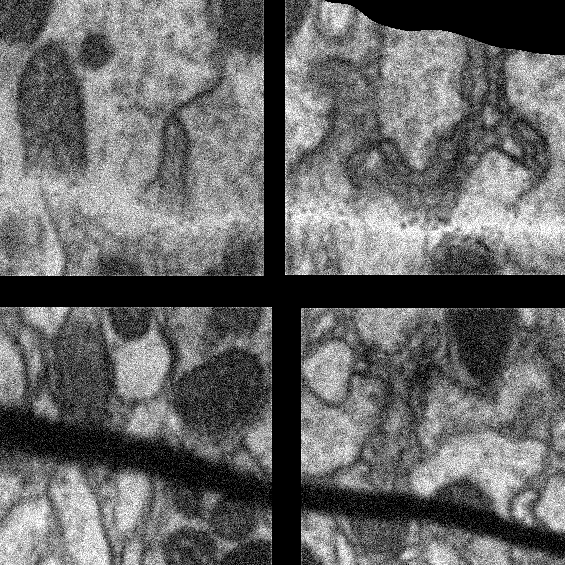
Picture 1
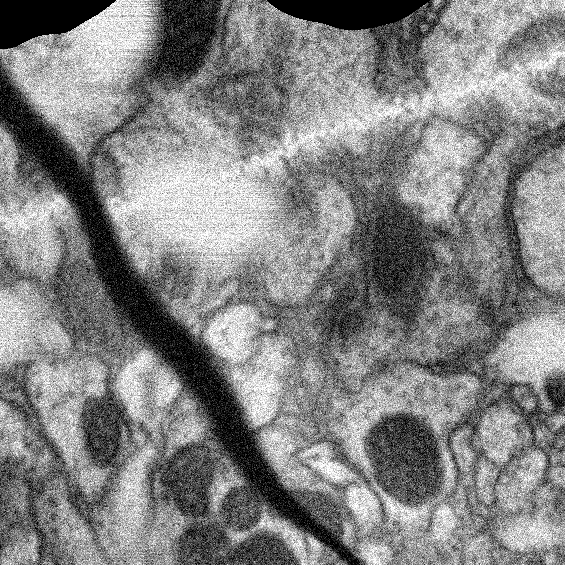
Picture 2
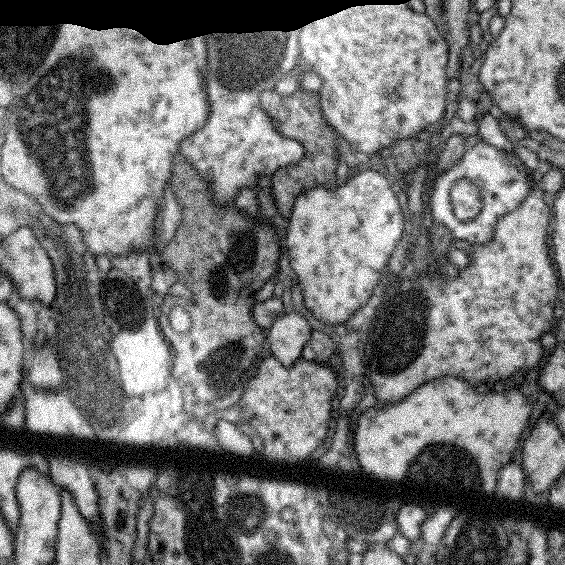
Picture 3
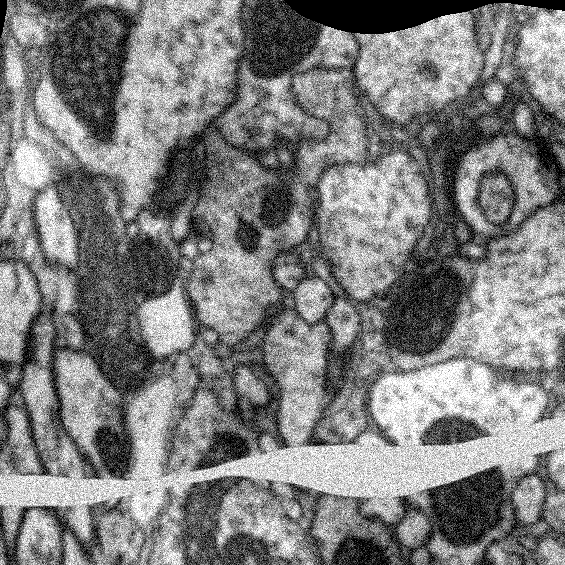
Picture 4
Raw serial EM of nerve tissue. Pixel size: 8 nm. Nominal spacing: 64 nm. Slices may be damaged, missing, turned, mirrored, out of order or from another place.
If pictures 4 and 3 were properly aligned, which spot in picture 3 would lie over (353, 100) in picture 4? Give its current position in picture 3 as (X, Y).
(319, 124)

